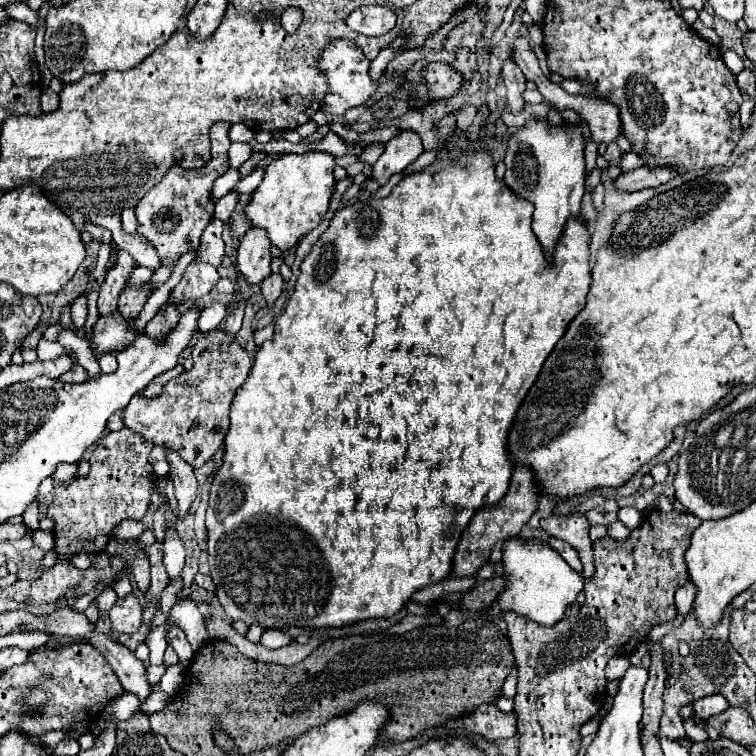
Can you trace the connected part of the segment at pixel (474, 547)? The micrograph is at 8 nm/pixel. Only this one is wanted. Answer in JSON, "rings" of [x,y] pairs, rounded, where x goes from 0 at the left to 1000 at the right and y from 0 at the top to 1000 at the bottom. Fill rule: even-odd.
{"rings":[[[683,616],[669,656],[661,664],[651,667],[651,669],[638,669],[627,680],[622,693],[616,696],[616,704],[608,706],[608,717],[606,717],[601,741],[598,741],[598,759],[595,762],[601,762],[601,765],[627,762],[635,754],[635,749],[640,749],[646,743],[651,722],[656,717],[667,717],[667,714],[683,712],[688,706],[690,696],[709,677],[712,664],[714,664],[714,653],[712,653],[704,622],[698,622],[698,616]]]}

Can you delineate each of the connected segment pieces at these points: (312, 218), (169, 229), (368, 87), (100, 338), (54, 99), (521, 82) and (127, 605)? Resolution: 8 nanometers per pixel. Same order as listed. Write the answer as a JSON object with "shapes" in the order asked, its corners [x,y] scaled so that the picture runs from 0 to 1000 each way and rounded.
{"shapes":[[[[405,201],[405,204],[376,204],[362,209],[352,220],[349,238],[339,249],[325,272],[325,288],[331,299],[349,302],[360,325],[373,333],[389,328],[399,312],[415,304],[434,278],[434,267],[442,251],[442,206],[431,201]]],[[[288,161],[278,172],[278,188],[280,188],[280,212],[272,217],[267,228],[249,225],[243,228],[238,220],[228,220],[222,230],[206,243],[180,272],[180,291],[183,291],[183,310],[196,315],[209,339],[214,344],[235,344],[241,336],[259,331],[265,325],[265,310],[278,296],[283,286],[283,267],[278,265],[280,243],[288,233],[294,233],[304,217],[302,217],[302,161]]],[[[439,53],[431,66],[423,69],[421,74],[421,93],[431,101],[434,108],[434,122],[429,124],[426,135],[423,135],[423,146],[439,153],[452,153],[460,143],[471,143],[476,138],[481,138],[500,116],[500,108],[495,108],[487,101],[487,87],[489,82],[481,77],[476,61],[471,61],[471,56],[466,53]]],[[[156,413],[132,418],[130,426],[124,429],[124,442],[119,447],[124,471],[132,474],[138,468],[153,468],[164,463],[169,455],[175,455],[183,439],[177,439],[172,431],[175,431],[175,423],[161,421]]],[[[58,116],[56,119],[56,146],[58,148],[71,148],[71,146],[77,146],[77,138],[79,138],[77,124],[69,122],[66,116]]],[[[669,77],[664,85],[664,103],[667,103],[667,111],[672,116],[675,148],[685,151],[693,143],[690,122],[696,119],[696,103],[693,103],[690,93],[683,87],[683,82],[677,82],[675,77]]],[[[177,786],[156,791],[146,804],[148,833],[159,839],[177,839],[188,825],[188,802]]]]}

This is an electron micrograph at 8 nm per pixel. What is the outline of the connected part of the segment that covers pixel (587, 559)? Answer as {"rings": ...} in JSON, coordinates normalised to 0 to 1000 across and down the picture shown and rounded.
{"rings":[[[730,680],[728,685],[717,688],[720,704],[725,704],[733,712],[741,712],[751,717],[767,735],[770,741],[770,762],[783,765],[786,757],[786,738],[783,738],[783,717],[778,712],[780,693],[770,680],[751,680],[751,683],[735,683]]]}

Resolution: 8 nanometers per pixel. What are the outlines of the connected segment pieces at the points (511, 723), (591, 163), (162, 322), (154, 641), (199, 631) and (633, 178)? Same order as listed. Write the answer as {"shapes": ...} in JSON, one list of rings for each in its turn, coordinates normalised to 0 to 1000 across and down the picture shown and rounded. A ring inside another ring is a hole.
{"shapes":[[[[653,931],[632,934],[624,944],[611,950],[614,966],[622,971],[635,971],[648,979],[683,974],[683,944],[667,944]]],[[[778,185],[775,188],[775,230],[780,233],[780,228],[788,222],[788,206],[791,206],[791,193],[783,188],[783,185]]],[[[222,405],[217,413],[206,415],[204,423],[198,423],[190,442],[196,447],[217,447],[217,442],[222,442],[222,437],[228,437],[228,431],[233,431],[233,423],[238,423],[233,405]]],[[[220,825],[209,828],[209,831],[201,831],[196,844],[193,844],[193,852],[198,857],[198,881],[209,881],[214,878],[214,870],[220,857],[222,857],[222,849],[220,849]]],[[[251,791],[233,796],[225,810],[225,817],[233,828],[238,828],[246,836],[246,844],[257,860],[262,860],[275,847],[270,817],[267,817],[262,802]]],[[[852,220],[852,222],[836,225],[836,228],[825,228],[812,243],[823,254],[841,254],[841,251],[849,251],[849,249],[868,249],[873,243],[881,243],[894,230],[897,228],[894,228],[892,220],[870,220],[868,225],[857,225]]]]}

